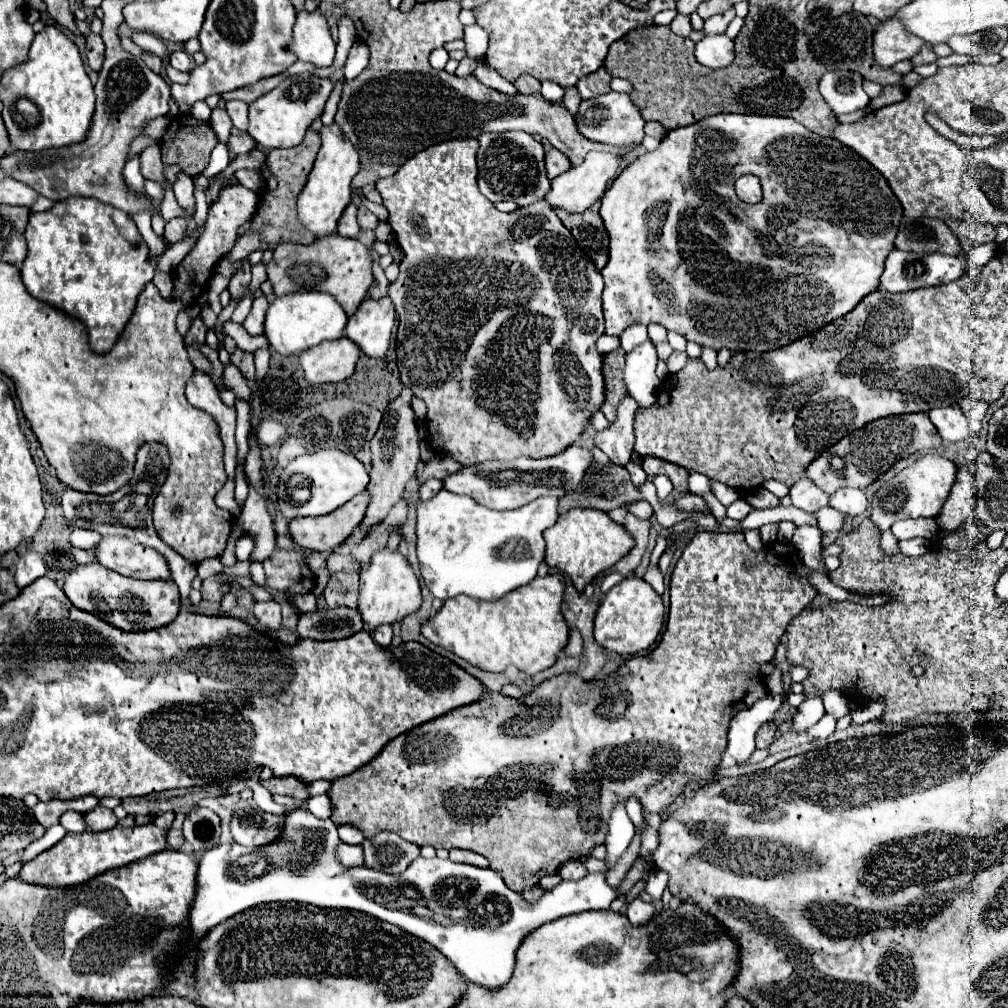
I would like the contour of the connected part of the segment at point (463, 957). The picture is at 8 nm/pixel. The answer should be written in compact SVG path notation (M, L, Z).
M293 810L289 816L285 816L287 824L283 824L283 840L279 844L269 844L267 848L245 848L239 844L219 844L211 850L207 850L199 858L197 866L197 890L195 900L189 906L189 938L191 942L201 940L213 926L227 920L229 916L235 916L251 906L263 904L263 902L305 902L319 908L347 908L347 910L361 910L365 914L371 914L379 920L391 922L401 926L407 932L413 932L413 936L423 938L431 946L435 946L439 952L443 952L455 968L473 984L479 984L487 990L497 990L505 986L511 980L513 968L515 968L515 954L535 928L553 922L557 918L579 914L587 910L607 910L611 902L619 896L619 892L605 882L605 872L587 874L579 882L563 880L553 890L545 892L545 896L533 904L529 904L521 894L509 890L501 878L499 872L491 868L477 868L469 864L457 864L441 858L417 858L403 874L385 874L375 872L367 866L353 868L351 872L343 872L339 868L333 846L331 846L331 832L337 832L337 826L331 818L321 820L315 818L309 810Z

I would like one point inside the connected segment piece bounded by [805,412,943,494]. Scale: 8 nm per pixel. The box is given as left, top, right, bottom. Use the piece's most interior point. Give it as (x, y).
(857, 460)

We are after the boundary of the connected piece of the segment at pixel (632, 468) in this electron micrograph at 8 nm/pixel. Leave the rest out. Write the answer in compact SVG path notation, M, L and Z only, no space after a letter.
M630 460L625 466L625 469L629 472L634 485L641 486L646 482L647 474L644 472L641 465L633 464Z

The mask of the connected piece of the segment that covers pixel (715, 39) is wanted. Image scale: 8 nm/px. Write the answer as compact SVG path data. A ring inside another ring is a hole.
M725 34L703 38L695 44L695 58L707 68L725 68L735 58L733 40L729 40Z

